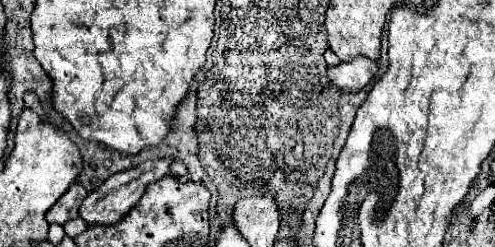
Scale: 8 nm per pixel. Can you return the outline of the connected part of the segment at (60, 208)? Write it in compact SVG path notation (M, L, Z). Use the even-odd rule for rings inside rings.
M73 183L67 189L67 193L63 197L59 197L57 203L47 211L47 221L65 225L65 221L79 217L79 205L85 199L85 195L87 195L85 187L79 183Z

